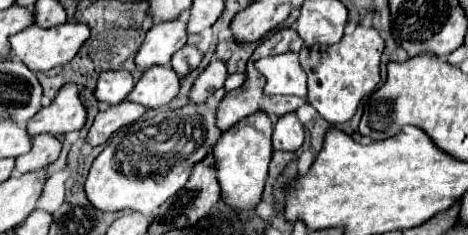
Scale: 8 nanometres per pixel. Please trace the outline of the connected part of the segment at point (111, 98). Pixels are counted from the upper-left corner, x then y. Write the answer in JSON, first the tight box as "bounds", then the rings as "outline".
{"bounds":[94,70,134,106],"outline":[[[108,70],[106,74],[100,74],[94,96],[98,102],[112,106],[112,104],[120,104],[132,88],[134,88],[134,76],[130,72]]]}

